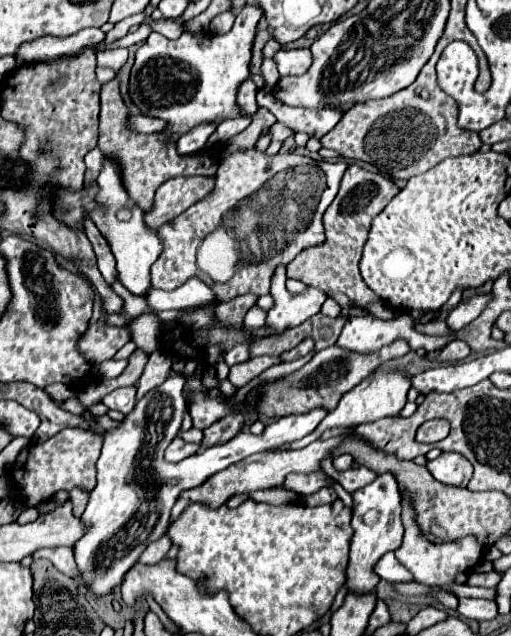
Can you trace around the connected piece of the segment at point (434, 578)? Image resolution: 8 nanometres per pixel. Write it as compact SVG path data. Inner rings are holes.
M403 497L403 527L405 527L405 537L403 537L401 547L395 551L395 557L423 585L453 583L457 573L471 571L471 567L479 565L479 561L481 561L481 549L483 547L475 541L475 537L463 537L461 541L451 541L451 543L441 543L441 545L433 545L433 543L425 541L413 523L413 509L409 509L409 503L405 497Z

